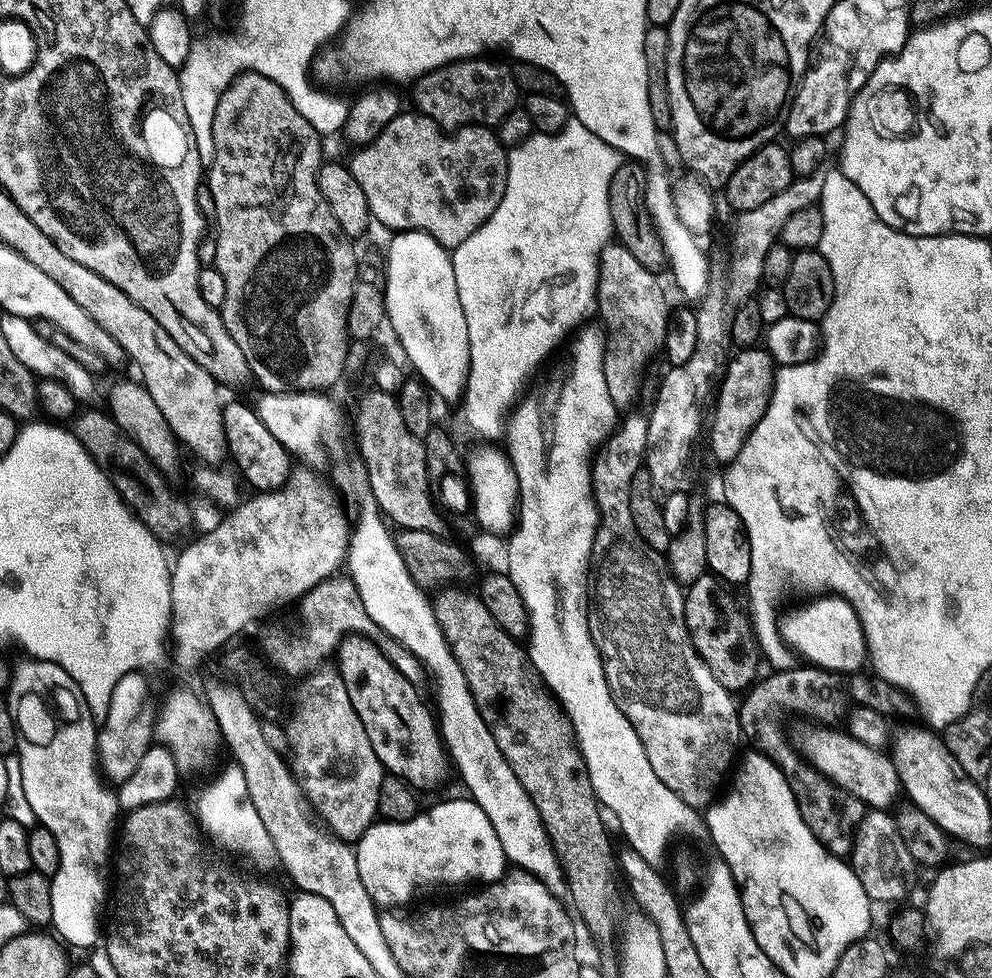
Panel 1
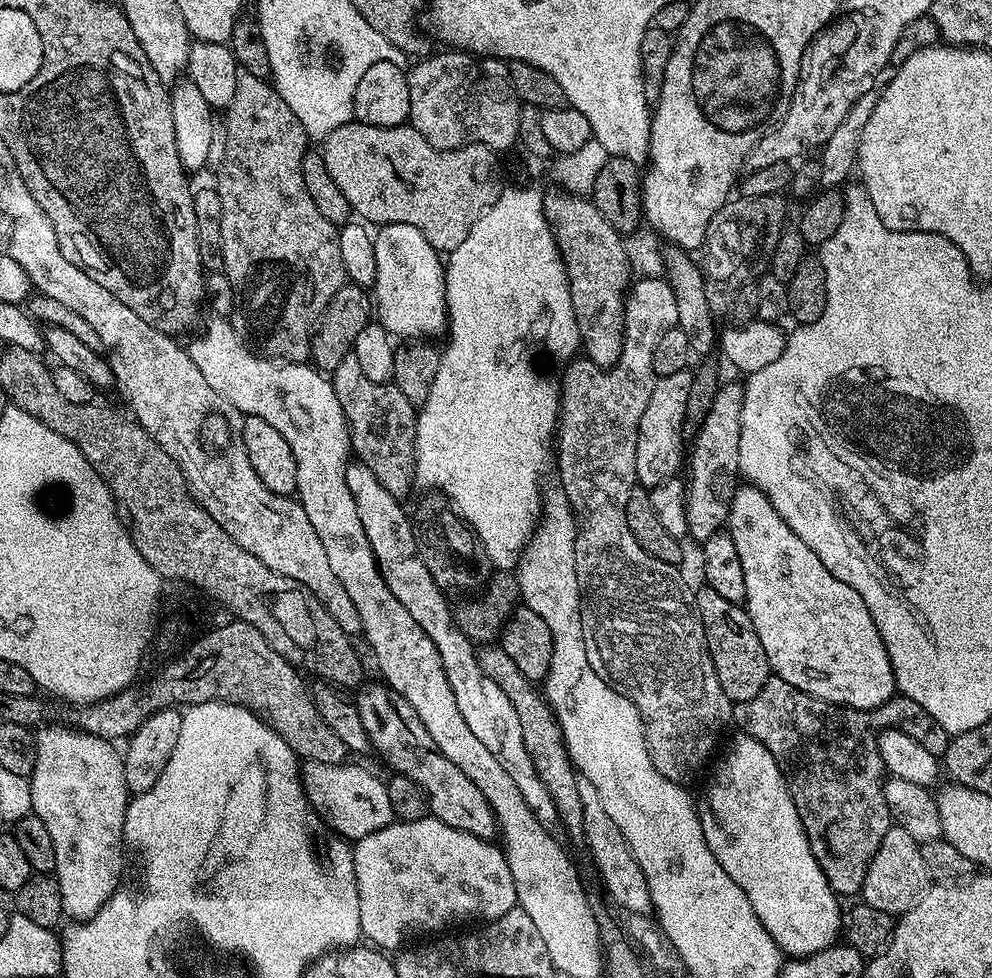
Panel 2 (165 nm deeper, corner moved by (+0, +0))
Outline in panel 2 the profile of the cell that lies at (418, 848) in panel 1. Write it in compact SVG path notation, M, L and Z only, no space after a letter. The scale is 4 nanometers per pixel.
M435 818L393 822L355 841L352 861L356 871L356 889L360 895L363 939L380 950L399 949L400 939L411 932L432 932L455 920L491 922L517 907L516 887L508 859L494 845L492 840L483 840L454 826L446 826L446 822Z

